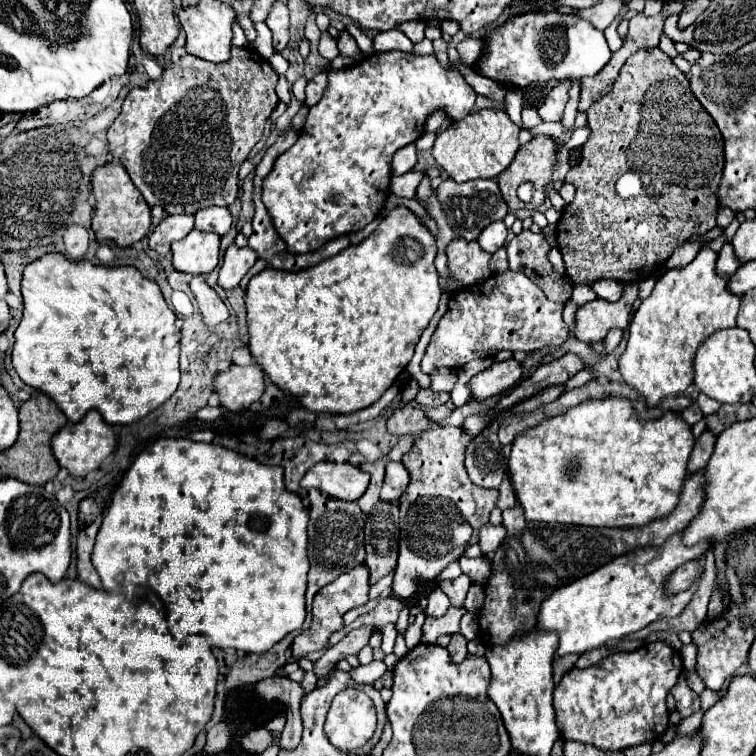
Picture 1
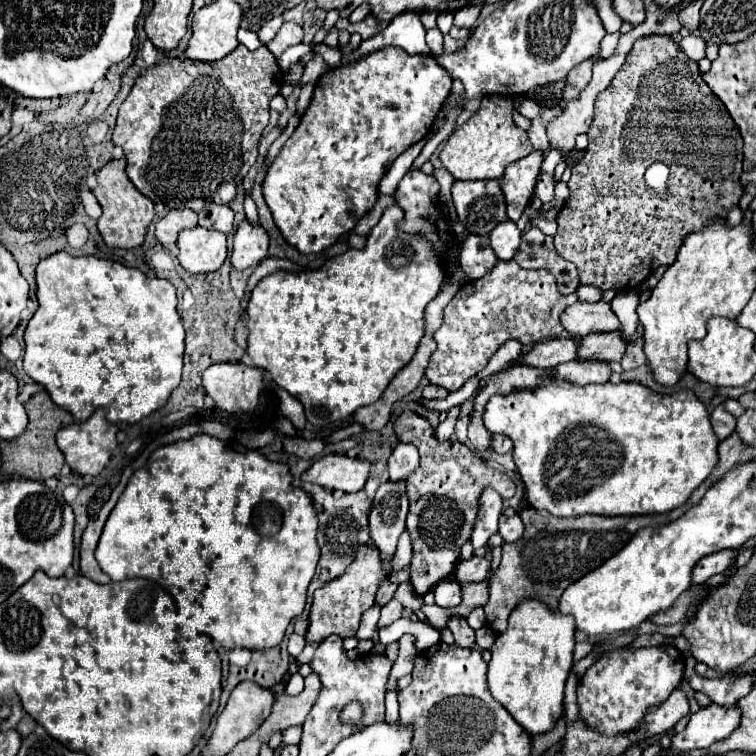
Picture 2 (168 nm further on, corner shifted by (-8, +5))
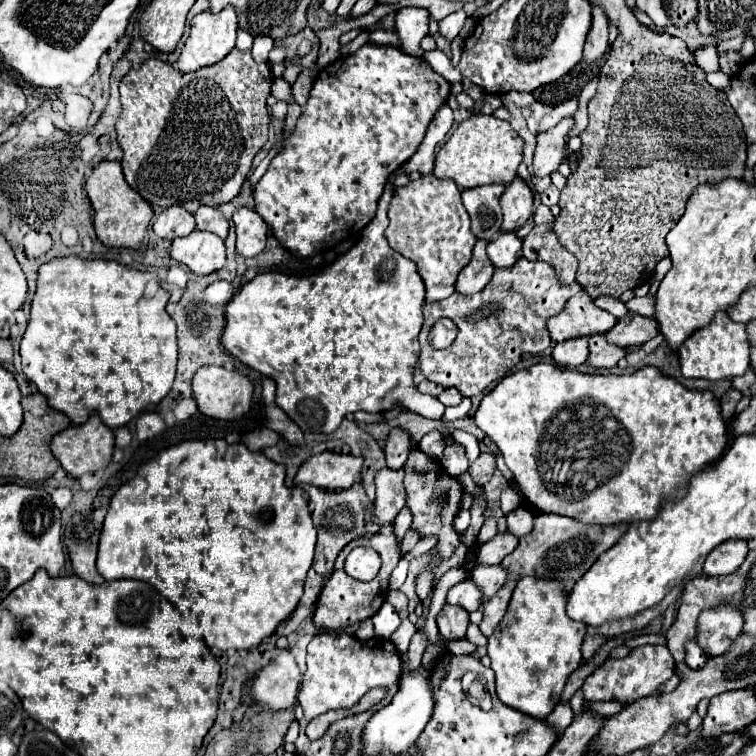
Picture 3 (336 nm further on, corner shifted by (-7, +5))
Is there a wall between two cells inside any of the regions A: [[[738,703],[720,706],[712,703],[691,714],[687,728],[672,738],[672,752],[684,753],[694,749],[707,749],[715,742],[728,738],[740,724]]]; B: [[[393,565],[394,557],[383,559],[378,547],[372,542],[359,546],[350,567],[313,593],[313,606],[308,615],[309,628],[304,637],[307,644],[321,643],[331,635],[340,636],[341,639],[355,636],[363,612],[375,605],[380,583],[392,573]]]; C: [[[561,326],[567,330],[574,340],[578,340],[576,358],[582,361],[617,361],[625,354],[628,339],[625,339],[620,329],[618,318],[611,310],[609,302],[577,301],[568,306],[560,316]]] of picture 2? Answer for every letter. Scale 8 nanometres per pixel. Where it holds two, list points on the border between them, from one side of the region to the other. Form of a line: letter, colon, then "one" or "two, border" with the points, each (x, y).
A: one
B: one
C: two, border (620, 329), (591, 332), (578, 341)

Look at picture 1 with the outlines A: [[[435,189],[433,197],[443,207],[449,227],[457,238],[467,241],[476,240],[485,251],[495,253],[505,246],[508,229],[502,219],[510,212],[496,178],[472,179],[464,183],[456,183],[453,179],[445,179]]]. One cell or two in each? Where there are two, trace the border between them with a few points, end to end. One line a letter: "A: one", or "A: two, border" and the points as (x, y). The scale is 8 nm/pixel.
A: two, border (501, 220), (491, 222), (476, 239)

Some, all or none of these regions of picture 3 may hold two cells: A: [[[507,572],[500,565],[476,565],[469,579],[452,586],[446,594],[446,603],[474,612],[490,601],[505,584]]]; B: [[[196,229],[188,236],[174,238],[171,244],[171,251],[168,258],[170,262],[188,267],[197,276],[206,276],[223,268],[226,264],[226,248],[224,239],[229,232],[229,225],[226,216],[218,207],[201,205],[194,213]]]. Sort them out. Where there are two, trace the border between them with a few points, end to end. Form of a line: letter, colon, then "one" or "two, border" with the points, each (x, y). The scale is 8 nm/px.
A: two, border (468, 579), (481, 592), (481, 604)
B: two, border (196, 229), (211, 231), (223, 239)

